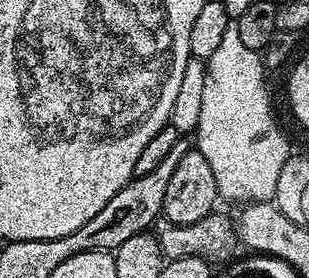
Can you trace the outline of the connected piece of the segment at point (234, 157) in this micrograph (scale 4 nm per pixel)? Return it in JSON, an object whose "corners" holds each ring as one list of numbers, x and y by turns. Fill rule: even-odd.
{"corners":[[233,27,227,28,225,39,205,61,197,151,209,159,224,202,271,201,277,191,277,179,281,179,281,167,285,167,289,156,287,137,271,114,271,97,263,73,264,58,245,47]]}

